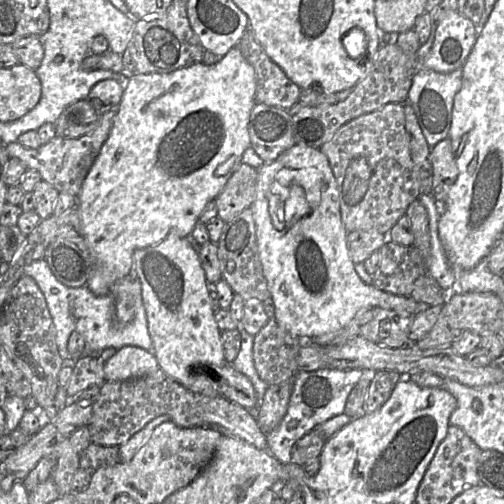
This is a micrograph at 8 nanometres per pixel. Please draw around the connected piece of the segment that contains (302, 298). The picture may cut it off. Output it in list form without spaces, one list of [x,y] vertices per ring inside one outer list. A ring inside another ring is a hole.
[[[294,144],[273,162],[264,163],[258,169],[255,200],[250,208],[275,319],[293,336],[307,342],[307,339],[337,331],[348,325],[359,311],[368,308],[379,307],[413,317],[417,313],[418,304],[411,297],[383,292],[359,278],[348,250],[348,232],[341,219],[337,182],[328,158],[319,148]]]

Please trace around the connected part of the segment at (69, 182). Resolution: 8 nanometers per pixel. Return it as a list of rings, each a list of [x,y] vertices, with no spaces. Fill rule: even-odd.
[[[111,109],[100,116],[99,125],[90,133],[79,138],[62,138],[55,136],[48,143],[37,149],[30,149],[14,142],[5,145],[5,150],[10,158],[18,158],[27,169],[39,172],[41,179],[51,184],[59,193],[67,193],[78,197],[82,184],[89,173],[100,149],[109,136],[113,119],[117,109]]]

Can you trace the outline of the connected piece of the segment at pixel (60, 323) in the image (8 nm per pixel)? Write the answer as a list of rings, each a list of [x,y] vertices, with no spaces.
[[[40,259],[32,262],[24,269],[24,275],[32,277],[37,283],[39,289],[43,293],[48,310],[50,312],[54,327],[55,327],[55,339],[58,348],[58,352],[64,361],[64,365],[73,367],[76,361],[72,361],[68,353],[68,340],[72,332],[76,331],[80,333],[86,341],[86,351],[82,356],[99,356],[101,352],[107,348],[121,349],[125,346],[138,347],[144,350],[150,350],[152,348],[152,341],[148,331],[146,312],[143,306],[141,296],[141,285],[138,277],[133,281],[133,296],[136,301],[136,314],[133,320],[127,324],[119,323],[115,318],[115,303],[110,294],[103,296],[96,296],[87,287],[70,288],[60,283],[53,275],[50,267],[45,259]]]

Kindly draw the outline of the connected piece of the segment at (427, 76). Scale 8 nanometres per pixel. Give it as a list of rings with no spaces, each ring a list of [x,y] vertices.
[[[420,68],[413,76],[407,102],[414,109],[423,135],[431,148],[440,141],[449,138],[454,98],[462,84],[463,68],[458,68],[450,73],[439,73]]]

